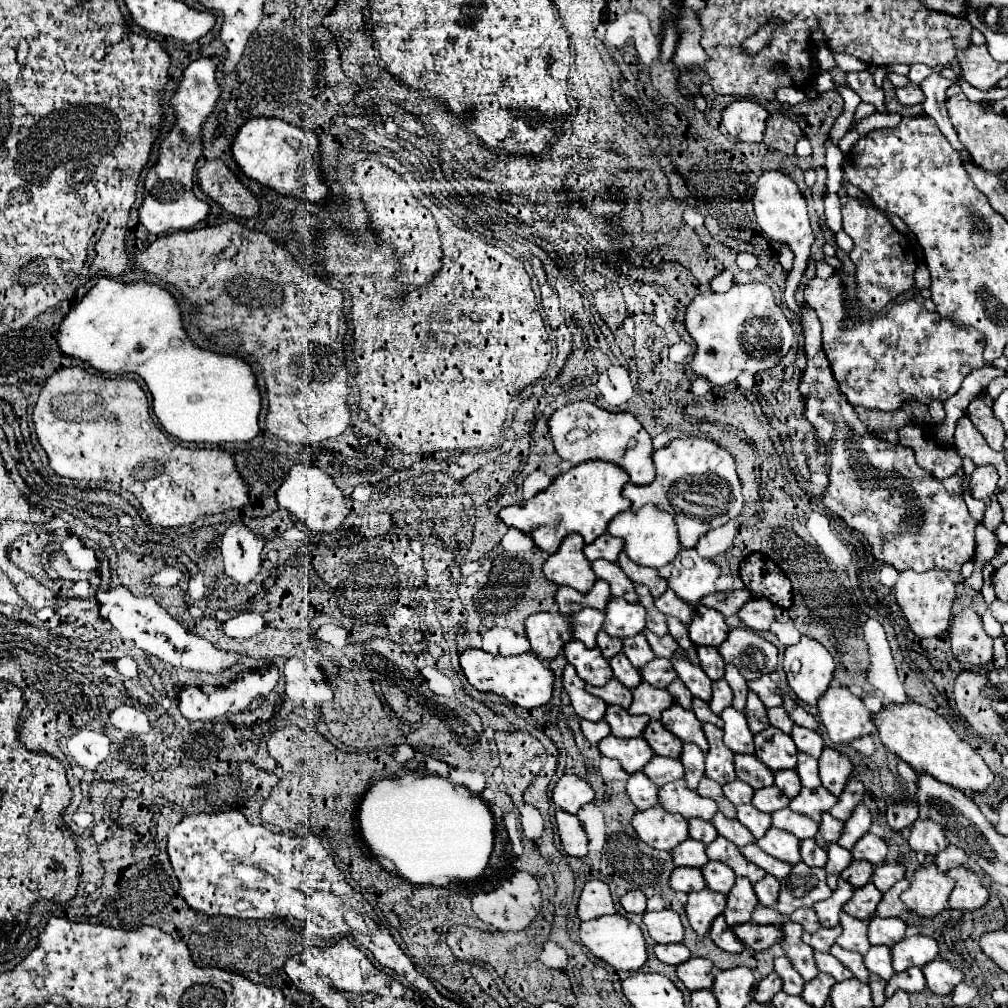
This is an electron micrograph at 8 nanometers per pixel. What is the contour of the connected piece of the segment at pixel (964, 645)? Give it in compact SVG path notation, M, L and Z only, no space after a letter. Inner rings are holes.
M966 610L956 616L952 630L952 652L970 670L982 670L992 664L992 638L984 632L982 620L976 612Z

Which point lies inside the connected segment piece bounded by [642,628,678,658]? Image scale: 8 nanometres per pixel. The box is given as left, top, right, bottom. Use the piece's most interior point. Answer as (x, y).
(664, 646)

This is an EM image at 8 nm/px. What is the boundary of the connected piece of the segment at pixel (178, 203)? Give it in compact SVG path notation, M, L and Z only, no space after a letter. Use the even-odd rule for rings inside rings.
M216 56L198 58L190 62L184 68L178 88L170 98L170 106L174 108L176 114L176 124L162 140L158 160L146 174L144 200L138 210L140 222L152 234L172 234L178 230L190 230L194 224L202 222L210 212L210 206L192 194L192 176L194 164L202 154L202 122L214 110L214 104L222 92L216 82L216 66L218 66Z

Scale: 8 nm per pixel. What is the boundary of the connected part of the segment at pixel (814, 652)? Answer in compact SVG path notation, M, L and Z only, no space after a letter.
M802 636L798 644L786 648L782 666L790 688L806 706L816 706L834 674L834 658L830 652L808 636Z

